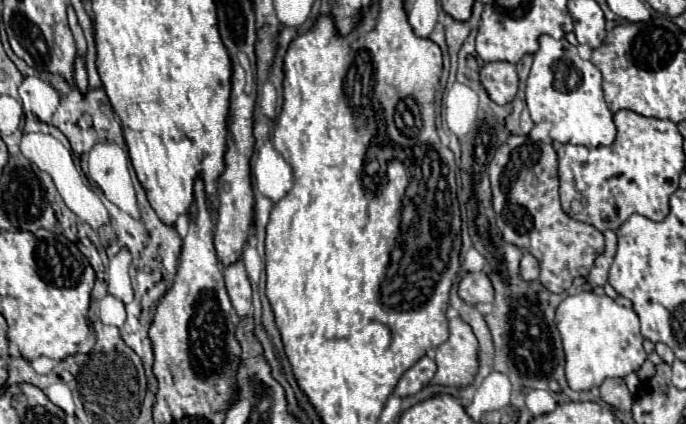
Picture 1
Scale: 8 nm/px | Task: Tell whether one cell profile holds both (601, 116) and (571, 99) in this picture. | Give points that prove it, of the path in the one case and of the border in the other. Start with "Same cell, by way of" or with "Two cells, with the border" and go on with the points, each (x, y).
Same cell, by way of (601, 124)

